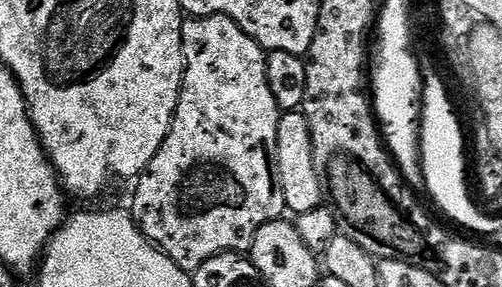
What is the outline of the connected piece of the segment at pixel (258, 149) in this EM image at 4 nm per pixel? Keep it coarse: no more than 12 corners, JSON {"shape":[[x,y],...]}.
{"shape":[[182,23],[174,122],[134,222],[180,268],[287,212],[267,54]]}

